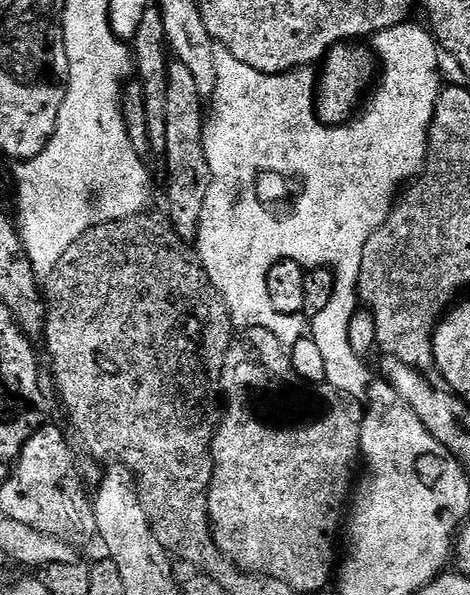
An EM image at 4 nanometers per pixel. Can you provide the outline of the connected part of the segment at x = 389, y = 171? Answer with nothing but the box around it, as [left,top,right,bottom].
[194,22,442,398]

